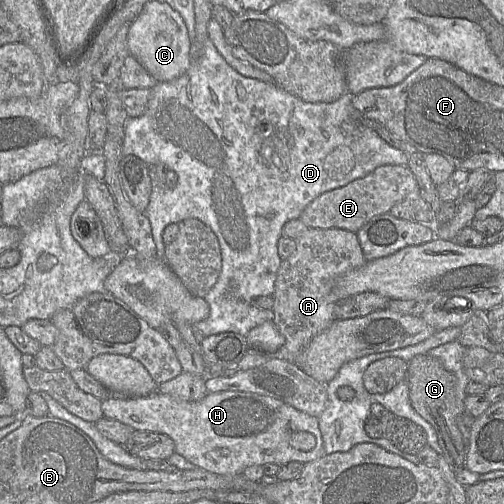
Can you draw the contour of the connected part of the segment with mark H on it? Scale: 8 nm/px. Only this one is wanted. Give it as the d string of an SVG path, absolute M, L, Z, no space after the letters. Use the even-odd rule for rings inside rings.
M156 391L148 396L137 398L111 396L101 404L103 415L107 419L129 425L135 431L156 432L168 436L174 442L176 453L197 468L214 474L241 474L249 466L263 466L269 463L279 466L289 462L306 464L325 455L318 418L269 396L243 391L223 391L207 393L197 402L186 402ZM300 431L309 432L315 437L316 444L312 450L304 452L291 446L291 434Z

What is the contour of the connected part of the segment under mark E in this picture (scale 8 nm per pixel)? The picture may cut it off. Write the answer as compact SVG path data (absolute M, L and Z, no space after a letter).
M383 165L363 178L356 179L345 186L321 194L302 211L299 219L308 228L338 228L357 233L358 230L372 218L388 213L395 204L403 201L408 195L414 192L419 192L419 186L414 174L408 166Z

